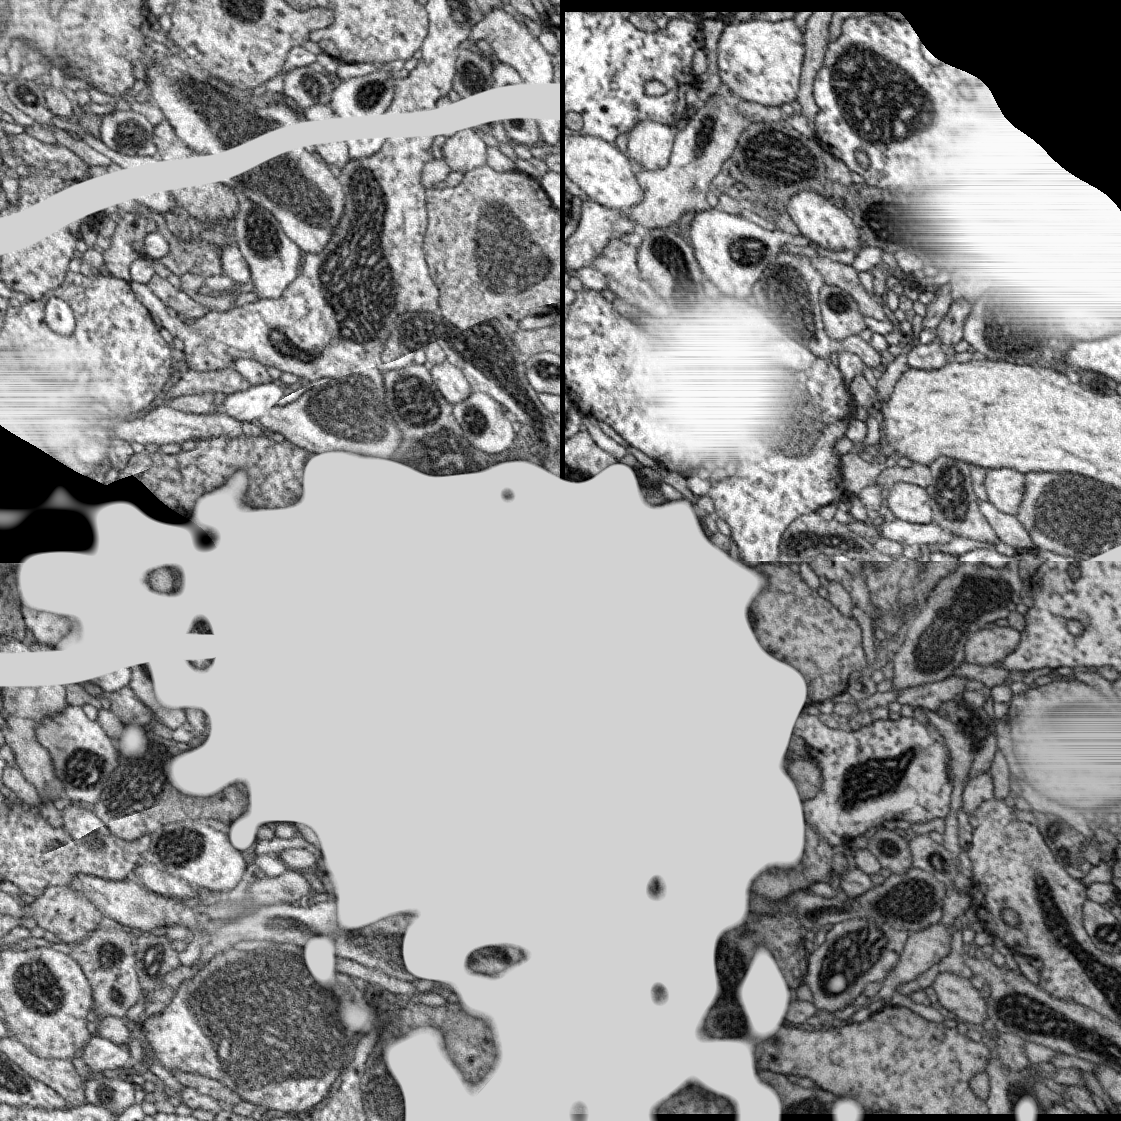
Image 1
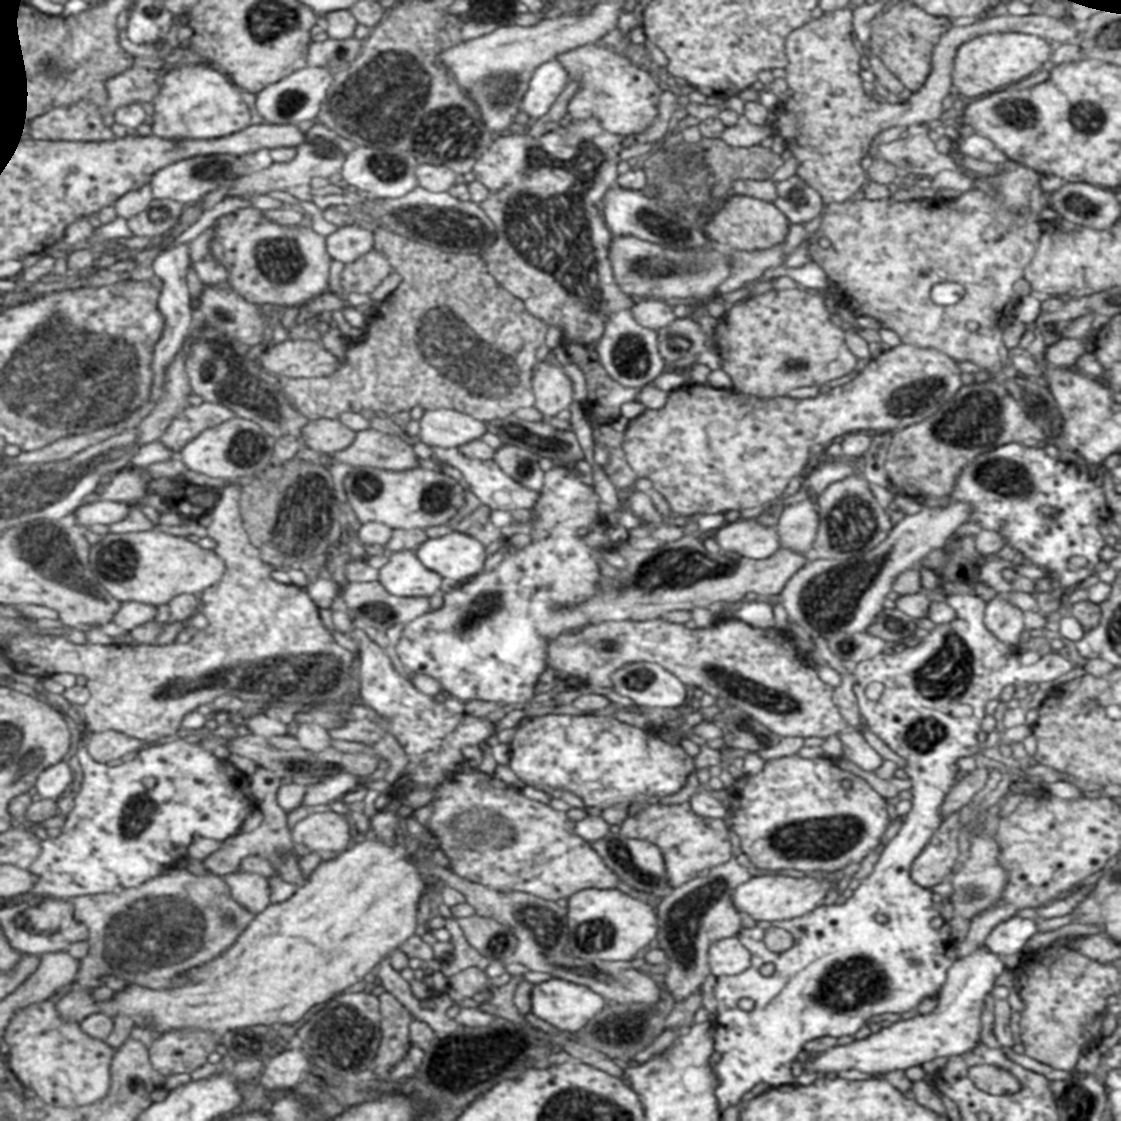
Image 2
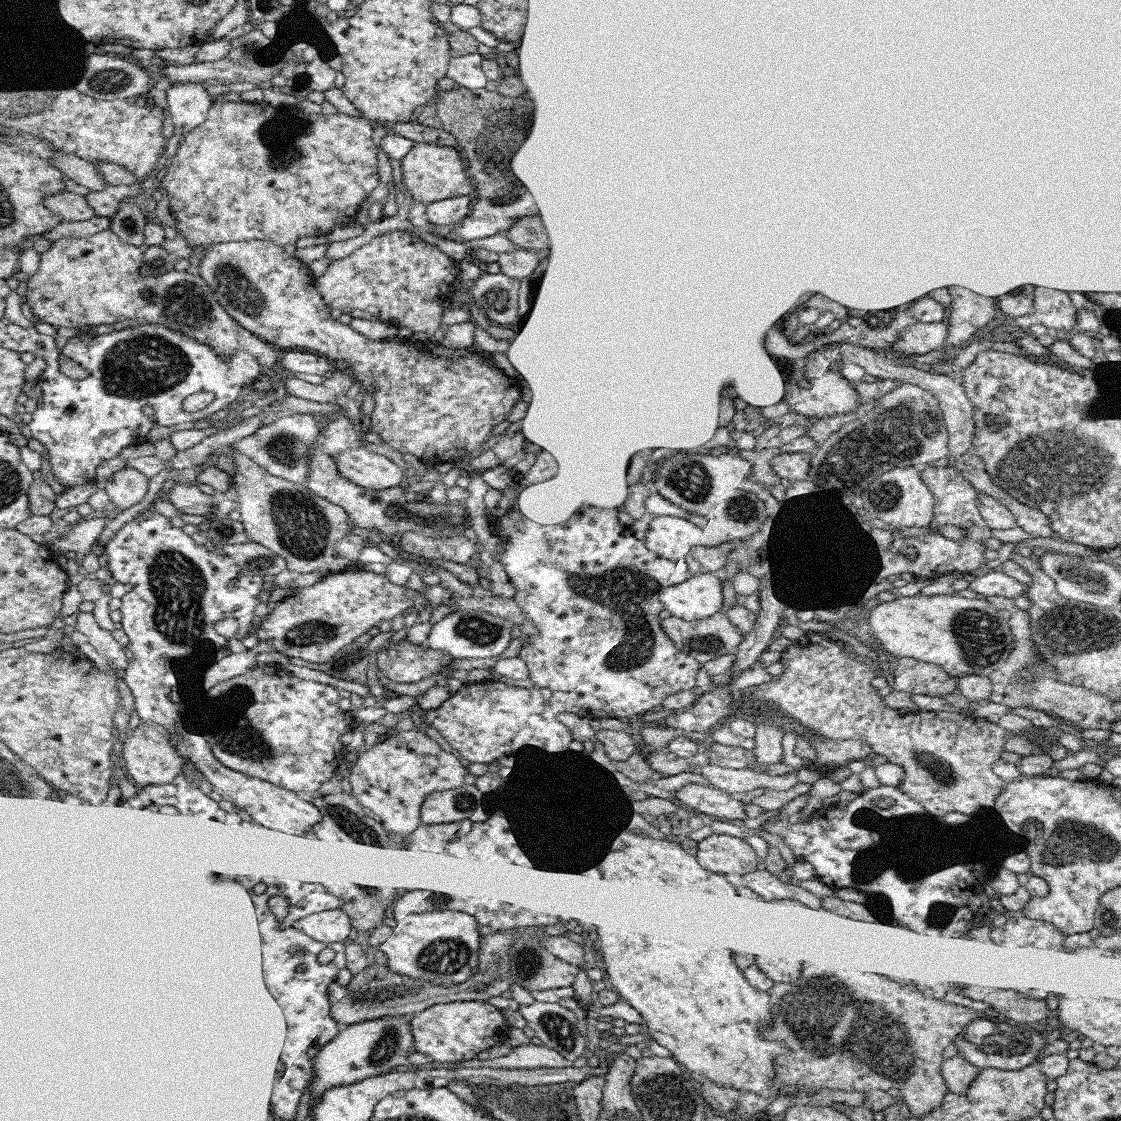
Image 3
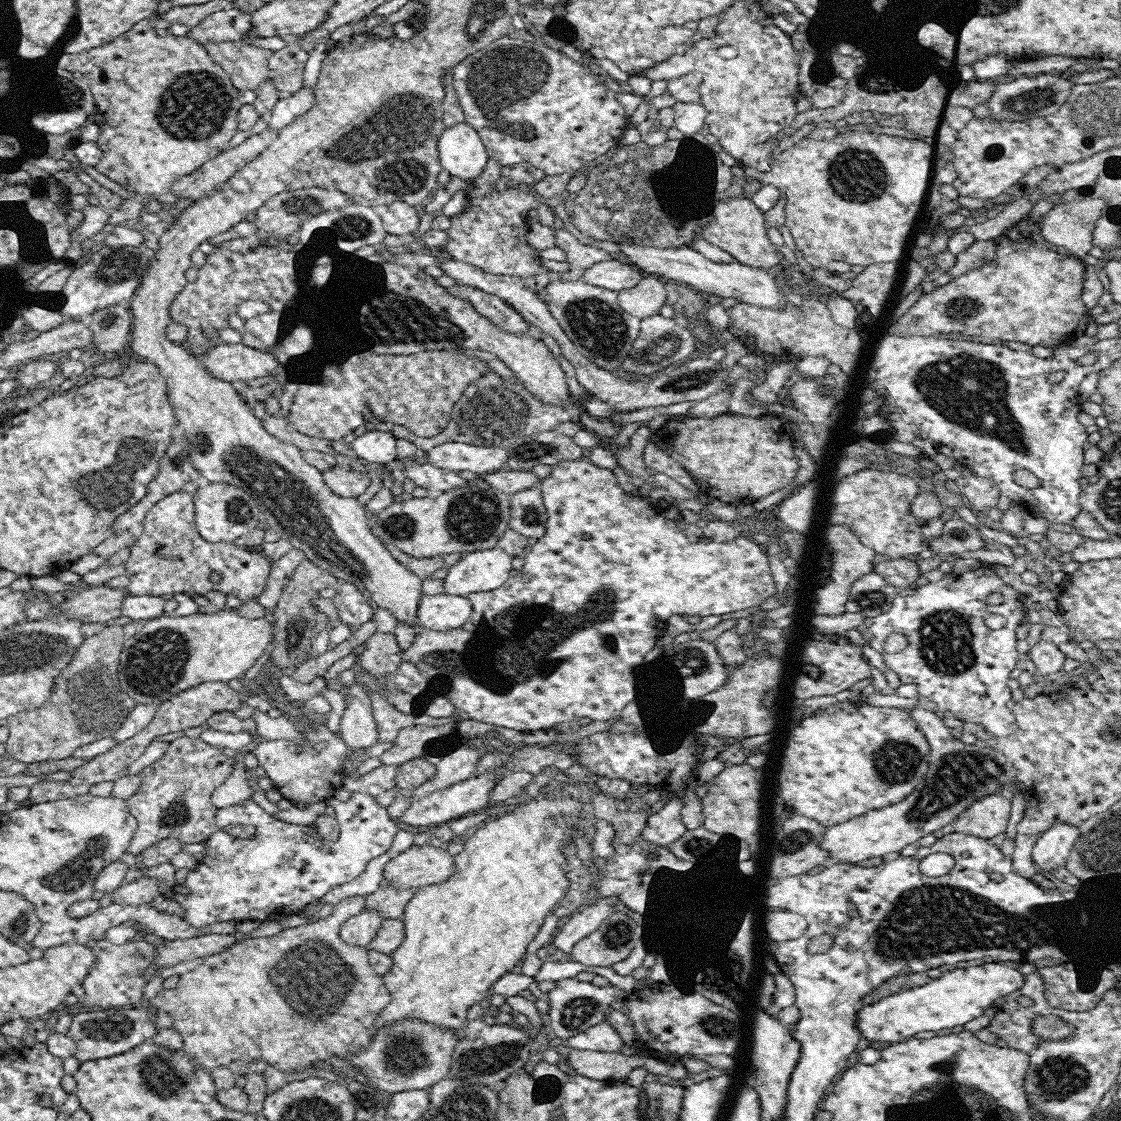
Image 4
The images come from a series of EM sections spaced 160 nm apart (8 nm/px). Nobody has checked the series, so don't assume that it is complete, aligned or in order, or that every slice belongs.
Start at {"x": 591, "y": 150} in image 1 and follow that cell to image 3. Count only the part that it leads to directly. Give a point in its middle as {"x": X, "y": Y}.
{"x": 286, "y": 813}

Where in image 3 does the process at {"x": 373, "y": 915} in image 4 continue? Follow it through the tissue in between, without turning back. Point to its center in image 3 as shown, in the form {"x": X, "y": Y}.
{"x": 779, "y": 964}

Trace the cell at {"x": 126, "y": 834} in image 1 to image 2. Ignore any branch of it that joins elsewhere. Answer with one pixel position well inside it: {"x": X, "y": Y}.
{"x": 328, "y": 436}

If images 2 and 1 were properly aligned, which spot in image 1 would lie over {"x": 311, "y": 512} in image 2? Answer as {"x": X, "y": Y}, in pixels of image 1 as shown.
{"x": 133, "y": 773}

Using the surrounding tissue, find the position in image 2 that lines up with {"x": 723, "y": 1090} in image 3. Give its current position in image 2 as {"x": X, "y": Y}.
{"x": 296, "y": 1008}

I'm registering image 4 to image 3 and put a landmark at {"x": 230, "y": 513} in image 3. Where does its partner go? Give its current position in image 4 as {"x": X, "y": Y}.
{"x": 888, "y": 552}

